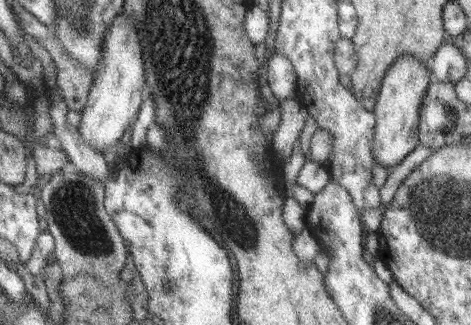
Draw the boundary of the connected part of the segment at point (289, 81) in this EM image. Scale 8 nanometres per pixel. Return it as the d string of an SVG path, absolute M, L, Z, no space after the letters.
M273 52L270 56L268 56L266 65L265 81L269 88L269 93L271 94L271 97L273 97L272 102L276 99L281 102L284 101L284 99L294 97L297 90L296 73L294 72L293 64L287 59L287 57Z

